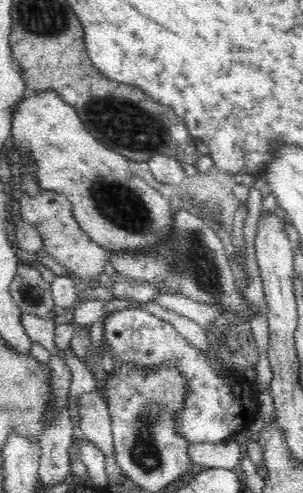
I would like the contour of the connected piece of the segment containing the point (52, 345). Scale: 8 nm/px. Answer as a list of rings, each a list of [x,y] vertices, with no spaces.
[[[22,313],[20,320],[32,343],[42,345],[50,354],[58,354],[58,357],[64,360],[64,352],[58,350],[56,340],[54,340],[54,333],[56,332],[55,318],[52,319],[47,316],[44,318],[43,316]]]

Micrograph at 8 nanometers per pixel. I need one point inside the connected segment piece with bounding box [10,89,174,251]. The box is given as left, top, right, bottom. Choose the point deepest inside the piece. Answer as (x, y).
(116, 208)

